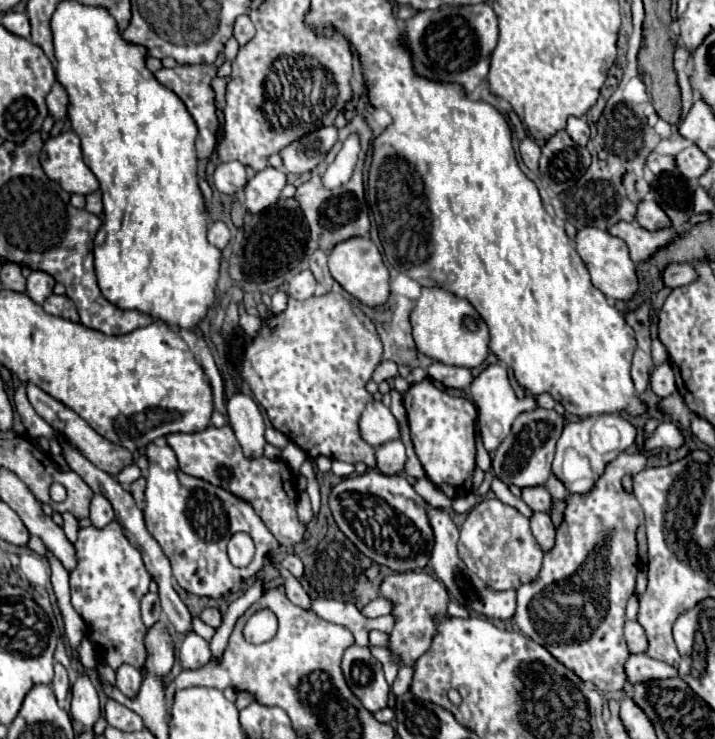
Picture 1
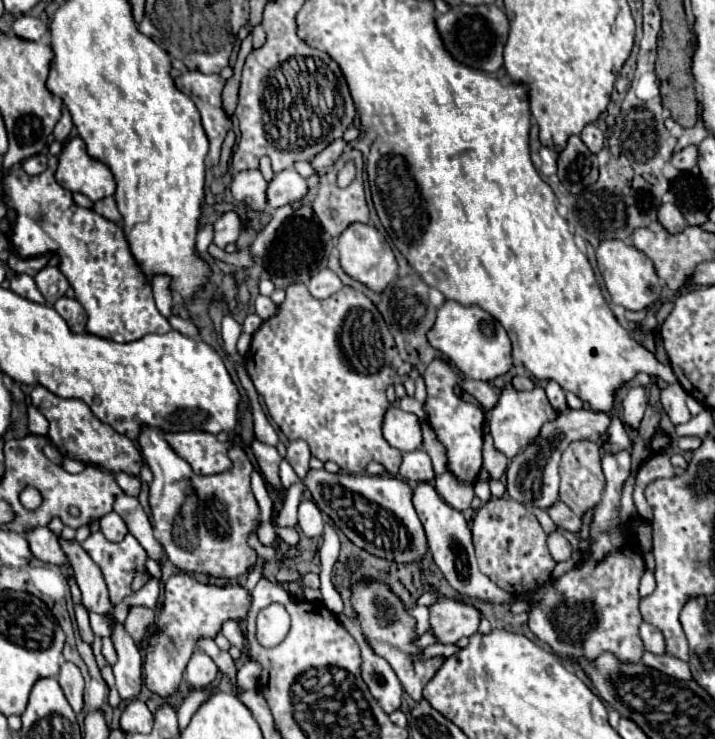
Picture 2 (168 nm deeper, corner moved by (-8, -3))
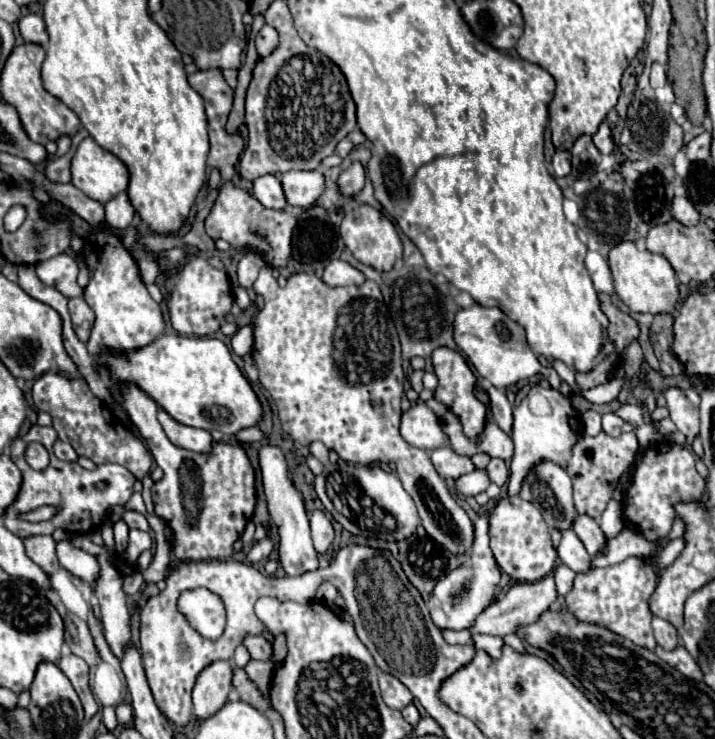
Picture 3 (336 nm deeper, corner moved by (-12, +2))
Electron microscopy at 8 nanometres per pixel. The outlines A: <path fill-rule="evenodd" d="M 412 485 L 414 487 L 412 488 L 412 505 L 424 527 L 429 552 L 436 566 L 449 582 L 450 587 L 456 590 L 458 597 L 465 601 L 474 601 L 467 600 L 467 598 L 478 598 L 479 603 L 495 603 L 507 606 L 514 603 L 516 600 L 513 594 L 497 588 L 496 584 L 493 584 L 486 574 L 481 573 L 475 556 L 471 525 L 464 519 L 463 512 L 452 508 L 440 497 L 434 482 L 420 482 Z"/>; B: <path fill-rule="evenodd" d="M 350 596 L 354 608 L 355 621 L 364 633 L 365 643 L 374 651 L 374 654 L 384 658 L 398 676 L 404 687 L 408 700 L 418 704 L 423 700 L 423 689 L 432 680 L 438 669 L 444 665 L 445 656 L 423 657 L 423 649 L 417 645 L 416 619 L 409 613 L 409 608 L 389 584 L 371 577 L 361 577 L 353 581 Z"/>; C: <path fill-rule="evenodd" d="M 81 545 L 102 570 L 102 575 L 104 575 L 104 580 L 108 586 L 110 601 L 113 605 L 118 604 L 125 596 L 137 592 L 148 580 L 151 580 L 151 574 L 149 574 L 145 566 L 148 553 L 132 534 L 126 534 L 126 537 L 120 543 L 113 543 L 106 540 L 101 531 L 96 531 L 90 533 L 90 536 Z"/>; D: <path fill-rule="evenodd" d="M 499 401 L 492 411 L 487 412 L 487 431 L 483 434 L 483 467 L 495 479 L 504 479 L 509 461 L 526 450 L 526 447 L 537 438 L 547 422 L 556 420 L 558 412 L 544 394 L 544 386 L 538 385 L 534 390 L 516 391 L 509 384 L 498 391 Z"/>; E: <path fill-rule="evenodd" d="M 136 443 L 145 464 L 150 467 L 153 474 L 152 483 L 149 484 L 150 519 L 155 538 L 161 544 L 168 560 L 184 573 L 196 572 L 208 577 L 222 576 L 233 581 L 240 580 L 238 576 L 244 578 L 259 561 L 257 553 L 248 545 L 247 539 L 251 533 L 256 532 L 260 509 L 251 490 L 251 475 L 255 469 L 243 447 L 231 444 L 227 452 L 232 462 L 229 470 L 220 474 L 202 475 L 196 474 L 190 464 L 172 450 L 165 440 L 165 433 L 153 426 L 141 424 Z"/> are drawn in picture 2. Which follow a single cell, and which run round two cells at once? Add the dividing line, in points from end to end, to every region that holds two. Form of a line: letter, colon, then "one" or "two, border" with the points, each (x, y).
A: one
B: one
C: one
D: two, border (486, 431), (491, 435), (493, 444), (510, 459)
E: one

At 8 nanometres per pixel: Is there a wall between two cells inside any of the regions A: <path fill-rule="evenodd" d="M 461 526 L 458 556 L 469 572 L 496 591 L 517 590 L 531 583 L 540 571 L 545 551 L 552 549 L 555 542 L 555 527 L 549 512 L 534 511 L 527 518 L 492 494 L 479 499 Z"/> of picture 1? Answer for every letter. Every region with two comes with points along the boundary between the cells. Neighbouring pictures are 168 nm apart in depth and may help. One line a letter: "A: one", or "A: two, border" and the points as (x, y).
A: two, border (529, 518), (530, 530), (536, 543), (544, 551)

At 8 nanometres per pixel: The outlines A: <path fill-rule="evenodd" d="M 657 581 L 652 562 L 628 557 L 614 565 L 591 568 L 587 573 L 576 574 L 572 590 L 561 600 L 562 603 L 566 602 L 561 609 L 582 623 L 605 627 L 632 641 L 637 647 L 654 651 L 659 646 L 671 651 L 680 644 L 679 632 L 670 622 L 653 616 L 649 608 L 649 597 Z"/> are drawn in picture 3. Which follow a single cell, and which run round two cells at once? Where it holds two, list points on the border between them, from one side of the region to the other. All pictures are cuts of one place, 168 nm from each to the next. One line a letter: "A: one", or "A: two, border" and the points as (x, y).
A: two, border (653, 616), (650, 620), (650, 625), (657, 645)

